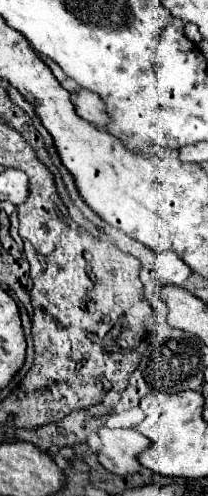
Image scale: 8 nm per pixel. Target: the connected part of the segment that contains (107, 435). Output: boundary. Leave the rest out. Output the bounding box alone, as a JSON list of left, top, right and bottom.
[97,427,151,477]

